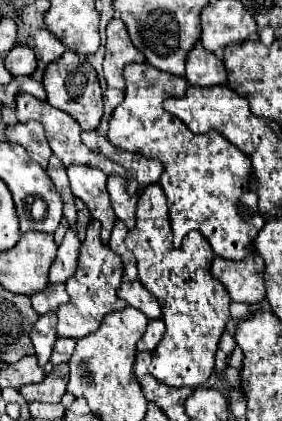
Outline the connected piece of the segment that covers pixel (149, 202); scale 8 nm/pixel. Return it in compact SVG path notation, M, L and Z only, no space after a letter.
M153 183L149 185L137 203L137 225L127 233L125 245L137 257L139 281L149 289L161 309L167 331L153 351L149 373L169 387L199 387L215 371L217 343L227 327L231 297L227 289L211 275L213 251L199 231L191 231L183 239L183 245L175 249L163 189Z

